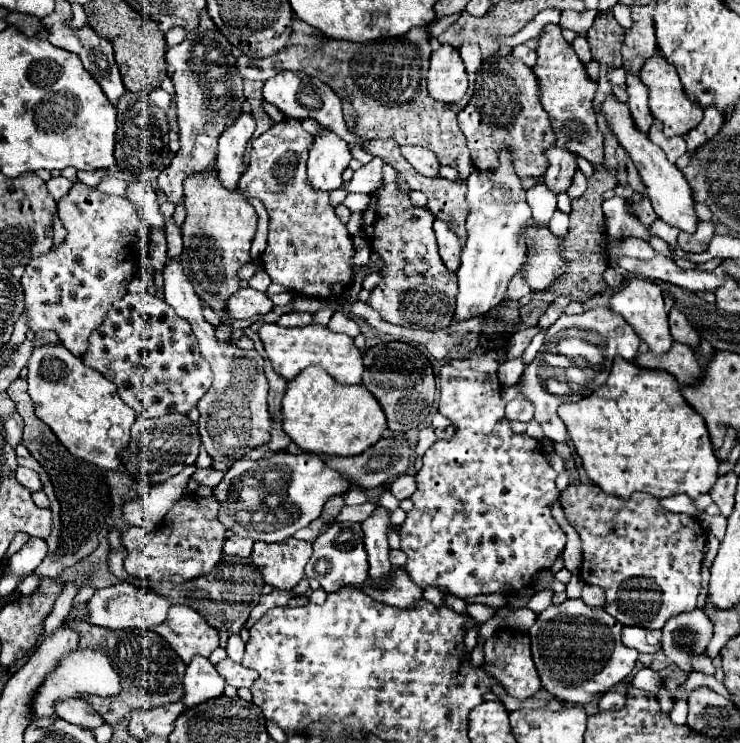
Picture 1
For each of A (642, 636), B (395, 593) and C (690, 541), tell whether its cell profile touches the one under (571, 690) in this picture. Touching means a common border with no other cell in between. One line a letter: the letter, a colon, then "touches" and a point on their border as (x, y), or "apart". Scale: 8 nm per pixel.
A: touches (625, 644)
B: apart
C: touches (613, 617)

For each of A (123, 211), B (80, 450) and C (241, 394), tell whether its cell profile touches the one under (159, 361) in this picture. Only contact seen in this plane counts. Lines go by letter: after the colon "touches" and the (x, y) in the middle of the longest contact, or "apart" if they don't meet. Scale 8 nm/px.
A: touches (101, 322)
B: touches (113, 385)
C: touches (197, 345)

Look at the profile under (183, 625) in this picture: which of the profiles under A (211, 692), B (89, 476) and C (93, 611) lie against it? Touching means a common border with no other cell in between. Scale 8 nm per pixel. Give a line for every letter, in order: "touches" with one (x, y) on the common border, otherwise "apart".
A: touches (197, 655)
B: apart
C: touches (164, 619)

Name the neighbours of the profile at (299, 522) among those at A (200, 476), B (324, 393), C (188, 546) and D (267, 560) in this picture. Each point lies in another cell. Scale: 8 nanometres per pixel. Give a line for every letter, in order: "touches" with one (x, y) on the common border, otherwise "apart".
A: touches (220, 482)
B: touches (310, 452)
C: touches (218, 511)
D: touches (273, 542)

